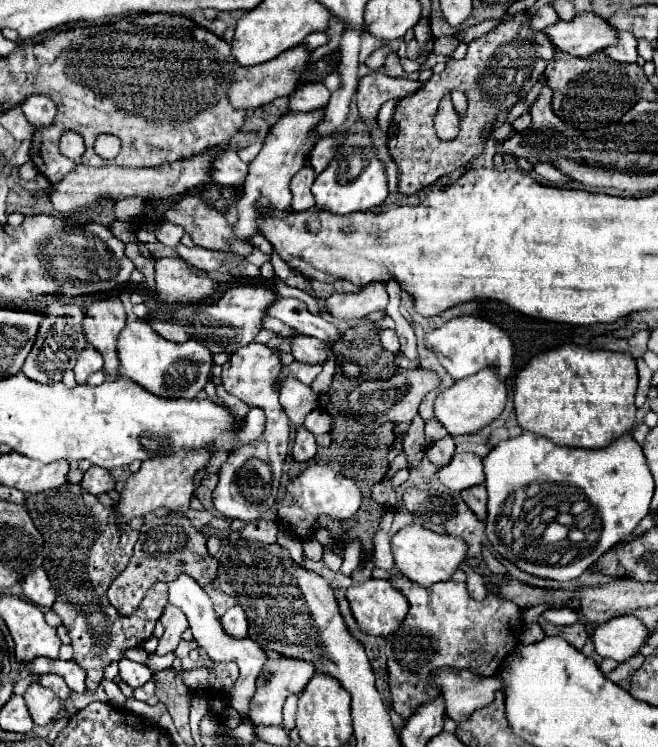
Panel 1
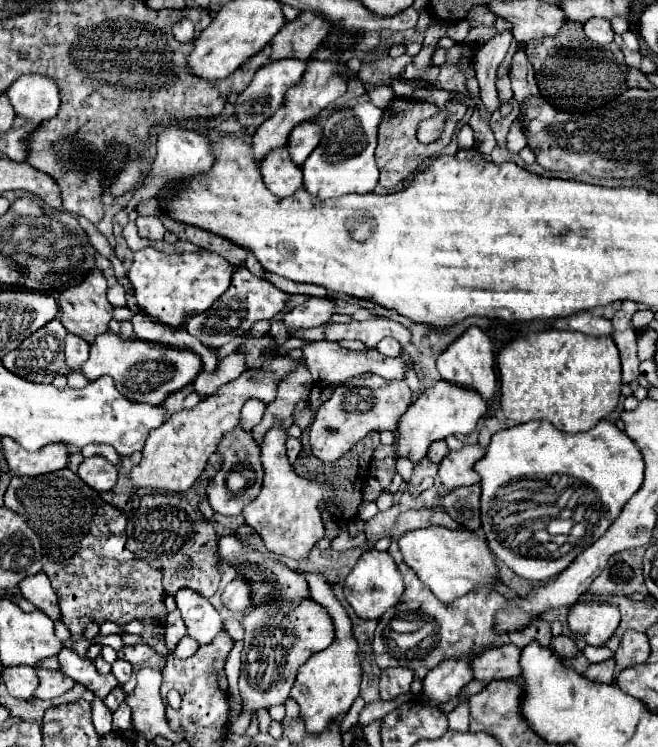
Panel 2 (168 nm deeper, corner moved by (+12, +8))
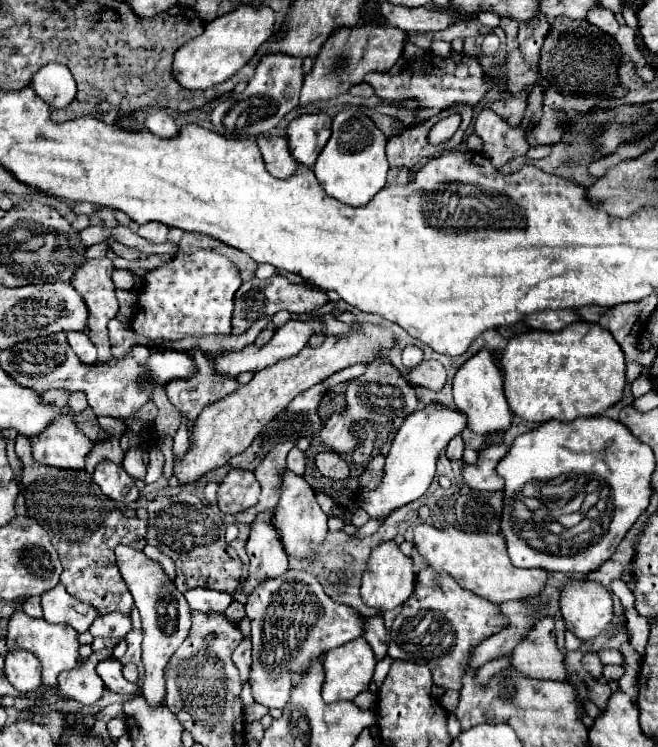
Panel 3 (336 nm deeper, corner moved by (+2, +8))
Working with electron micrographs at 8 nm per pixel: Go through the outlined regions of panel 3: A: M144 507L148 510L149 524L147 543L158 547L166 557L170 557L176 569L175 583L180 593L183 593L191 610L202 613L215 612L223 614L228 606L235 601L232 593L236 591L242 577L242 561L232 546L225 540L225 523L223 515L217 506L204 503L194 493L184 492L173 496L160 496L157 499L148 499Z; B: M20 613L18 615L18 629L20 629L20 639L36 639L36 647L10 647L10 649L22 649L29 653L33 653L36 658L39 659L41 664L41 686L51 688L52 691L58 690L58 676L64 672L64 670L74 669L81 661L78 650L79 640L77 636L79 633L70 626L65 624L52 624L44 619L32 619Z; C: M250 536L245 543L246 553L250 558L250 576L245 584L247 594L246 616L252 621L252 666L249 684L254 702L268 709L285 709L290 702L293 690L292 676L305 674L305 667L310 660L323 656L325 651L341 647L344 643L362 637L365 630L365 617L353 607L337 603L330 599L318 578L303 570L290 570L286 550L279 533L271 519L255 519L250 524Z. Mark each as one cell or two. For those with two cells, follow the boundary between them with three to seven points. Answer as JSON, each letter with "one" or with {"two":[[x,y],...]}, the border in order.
{"A":{"two":[[183,594],[190,588],[197,586],[224,590],[231,594]]},"B":"one","C":{"two":[[287,569],[281,574],[265,578],[247,594]]}}

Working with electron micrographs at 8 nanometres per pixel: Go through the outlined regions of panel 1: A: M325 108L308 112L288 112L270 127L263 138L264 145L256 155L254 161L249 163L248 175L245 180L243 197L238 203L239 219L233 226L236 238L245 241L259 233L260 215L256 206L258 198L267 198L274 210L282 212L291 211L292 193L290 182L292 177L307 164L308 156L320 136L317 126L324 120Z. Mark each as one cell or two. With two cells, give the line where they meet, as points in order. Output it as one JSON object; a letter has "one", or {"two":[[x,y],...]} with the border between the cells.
{"A":"one"}

